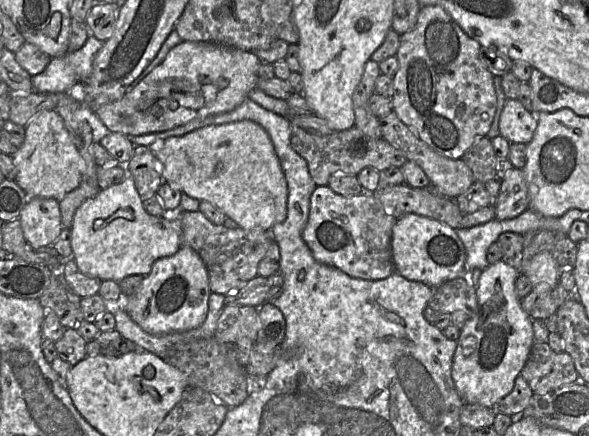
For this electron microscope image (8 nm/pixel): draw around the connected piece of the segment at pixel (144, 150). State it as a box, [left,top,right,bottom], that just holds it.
[126,146,164,200]

